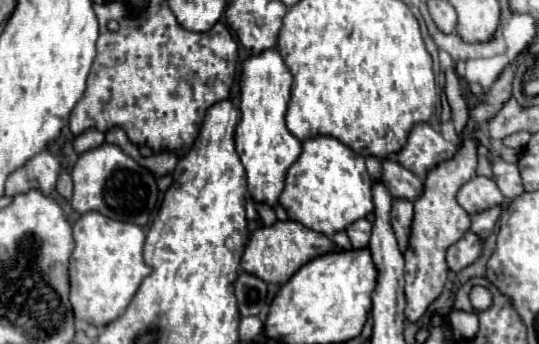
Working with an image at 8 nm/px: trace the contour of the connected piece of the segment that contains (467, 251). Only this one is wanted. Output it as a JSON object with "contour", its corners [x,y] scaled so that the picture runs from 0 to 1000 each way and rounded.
{"contour":[[[866,674],[852,703],[844,703],[833,727],[829,727],[829,773],[840,791],[859,785],[863,773],[870,773],[874,762],[881,762],[889,750],[896,727],[896,703],[889,703],[889,692],[878,674]]]}

